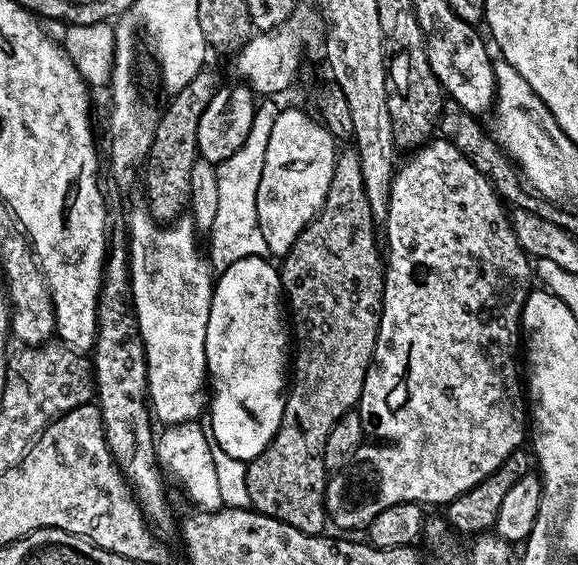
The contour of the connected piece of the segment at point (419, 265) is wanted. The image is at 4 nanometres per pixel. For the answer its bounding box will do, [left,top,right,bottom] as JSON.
[326,140,532,532]

